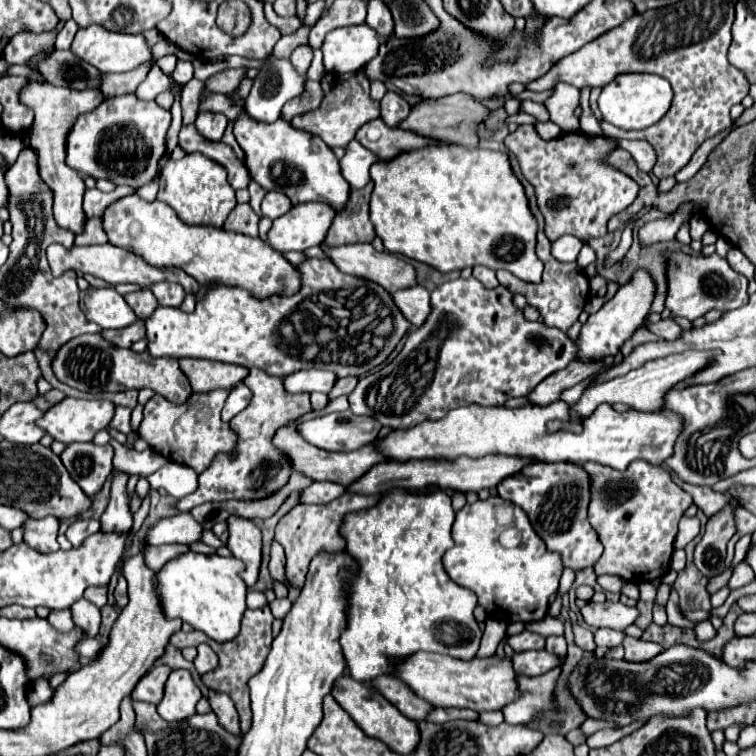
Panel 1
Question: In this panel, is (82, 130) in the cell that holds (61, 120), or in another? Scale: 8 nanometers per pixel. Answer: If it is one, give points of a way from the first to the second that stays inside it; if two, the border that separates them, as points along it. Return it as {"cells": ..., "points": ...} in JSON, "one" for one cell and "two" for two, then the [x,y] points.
{"cells":"two","points":[[84,176],[70,168],[70,165],[66,162],[66,136],[68,136],[70,128],[80,114],[94,110],[105,99]]}

